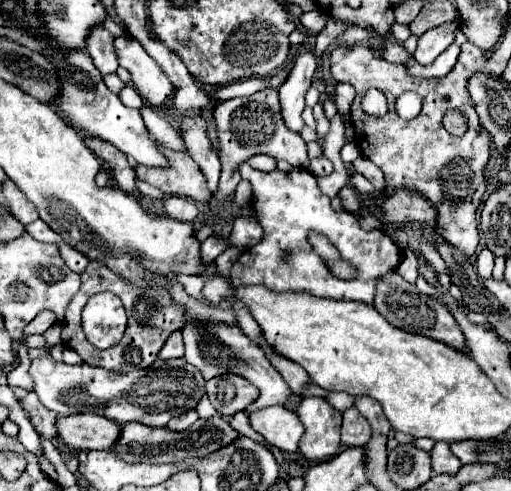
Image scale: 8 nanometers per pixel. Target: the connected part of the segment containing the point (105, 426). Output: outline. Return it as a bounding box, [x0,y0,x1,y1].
[55,414,121,450]

